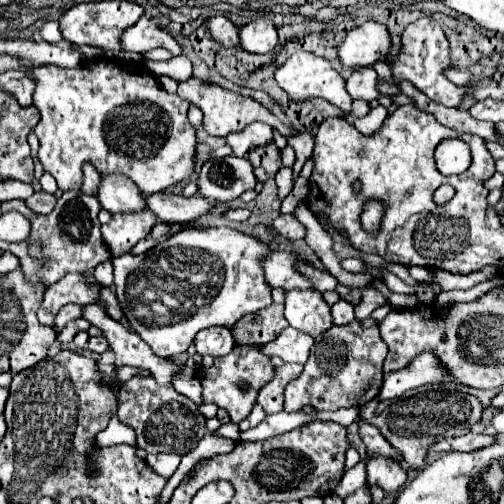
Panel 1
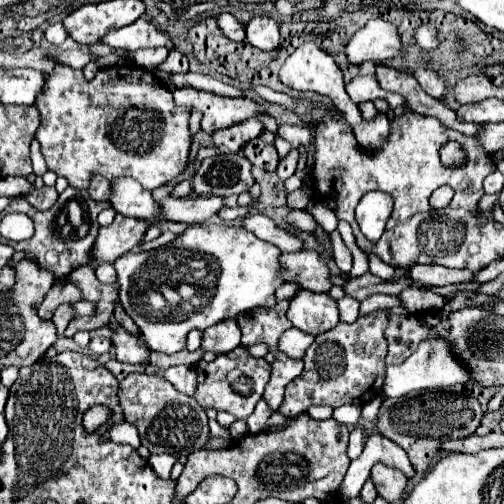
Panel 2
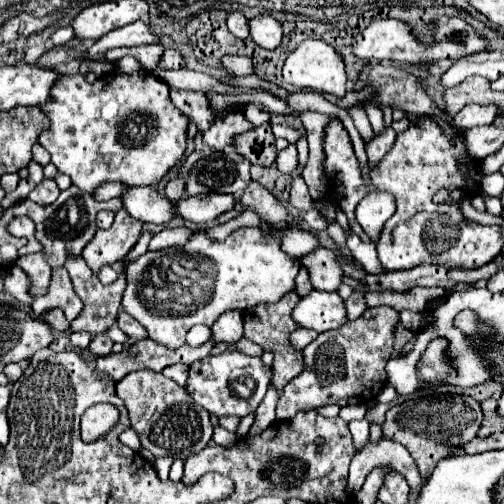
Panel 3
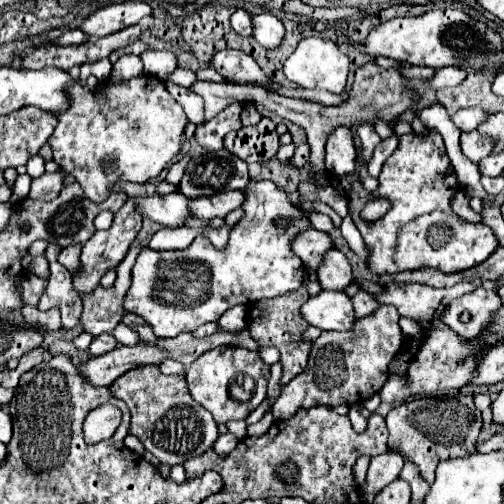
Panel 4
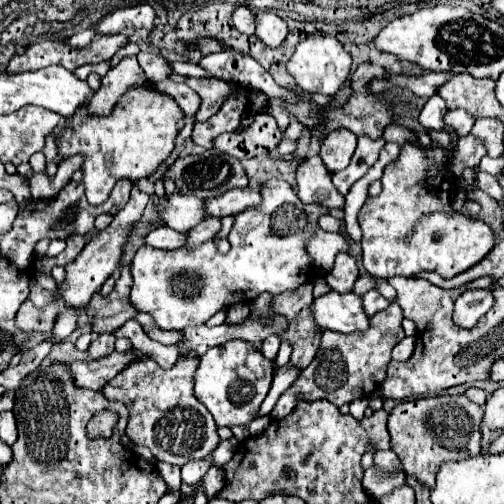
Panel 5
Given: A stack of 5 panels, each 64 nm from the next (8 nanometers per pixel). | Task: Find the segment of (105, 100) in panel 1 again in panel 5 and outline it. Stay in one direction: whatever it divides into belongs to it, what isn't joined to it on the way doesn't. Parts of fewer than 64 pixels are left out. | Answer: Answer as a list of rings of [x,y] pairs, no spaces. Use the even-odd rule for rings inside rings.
[[[144,82],[124,92],[116,102],[114,112],[108,116],[88,116],[86,106],[80,108],[76,116],[70,116],[64,132],[60,132],[60,140],[56,142],[58,156],[62,160],[74,154],[84,156],[80,170],[84,172],[82,184],[86,188],[86,198],[90,204],[102,204],[120,178],[138,182],[158,170],[174,150],[174,140],[180,132],[178,122],[180,106],[170,96],[164,96],[164,92],[156,92],[152,82]]]

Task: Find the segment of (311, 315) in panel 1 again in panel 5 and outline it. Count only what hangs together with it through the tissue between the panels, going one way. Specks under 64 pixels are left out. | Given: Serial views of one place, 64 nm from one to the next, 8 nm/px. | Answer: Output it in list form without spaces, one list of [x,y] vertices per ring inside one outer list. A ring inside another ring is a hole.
[[[328,292],[320,298],[314,298],[310,304],[310,312],[314,322],[322,330],[336,332],[358,332],[368,328],[368,316],[362,310],[360,296],[348,292]]]

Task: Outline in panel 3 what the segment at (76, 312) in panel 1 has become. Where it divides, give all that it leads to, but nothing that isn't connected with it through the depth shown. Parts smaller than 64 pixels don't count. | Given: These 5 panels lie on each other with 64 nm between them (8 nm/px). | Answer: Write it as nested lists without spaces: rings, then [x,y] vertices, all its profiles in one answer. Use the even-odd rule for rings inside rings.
[[[54,308],[52,312],[48,312],[46,322],[50,324],[50,328],[54,328],[54,330],[58,330],[58,332],[68,330],[68,326],[70,326],[70,322],[66,320],[66,316],[64,316],[64,312],[62,312],[60,308]]]

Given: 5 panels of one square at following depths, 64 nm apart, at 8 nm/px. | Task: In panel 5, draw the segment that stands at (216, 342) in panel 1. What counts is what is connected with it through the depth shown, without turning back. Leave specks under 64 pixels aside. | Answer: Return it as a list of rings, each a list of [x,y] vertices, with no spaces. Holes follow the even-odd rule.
[[[234,304],[228,312],[226,312],[226,324],[240,324],[250,316],[250,306],[248,304]]]

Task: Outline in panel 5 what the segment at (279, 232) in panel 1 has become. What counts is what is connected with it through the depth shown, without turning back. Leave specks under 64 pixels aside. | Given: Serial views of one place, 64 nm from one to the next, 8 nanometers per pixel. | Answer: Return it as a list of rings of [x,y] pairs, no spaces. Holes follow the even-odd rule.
[[[324,214],[324,216],[318,218],[318,226],[322,230],[326,230],[326,232],[338,232],[338,230],[342,230],[342,222],[338,222],[336,218],[332,218],[328,214]]]

